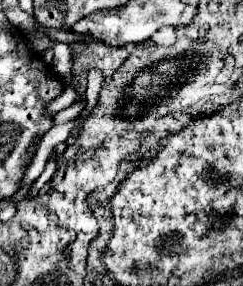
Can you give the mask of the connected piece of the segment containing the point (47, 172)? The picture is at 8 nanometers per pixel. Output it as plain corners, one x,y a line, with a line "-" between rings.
52,154
50,158
48,158
48,162
46,162
46,168
44,168
44,172
32,182
32,186
30,186
30,192
28,192
28,196
26,198
34,198
34,194
52,178
52,174
54,174
54,170
56,170
56,156

